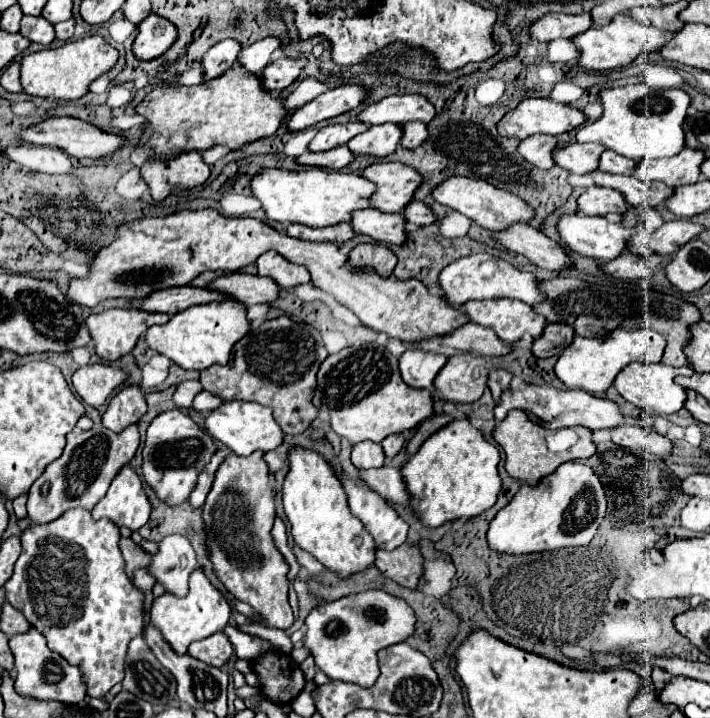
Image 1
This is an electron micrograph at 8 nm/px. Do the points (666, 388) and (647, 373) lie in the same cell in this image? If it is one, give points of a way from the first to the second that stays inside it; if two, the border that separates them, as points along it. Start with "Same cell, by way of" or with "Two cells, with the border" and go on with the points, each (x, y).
Same cell, by way of (654, 377)

